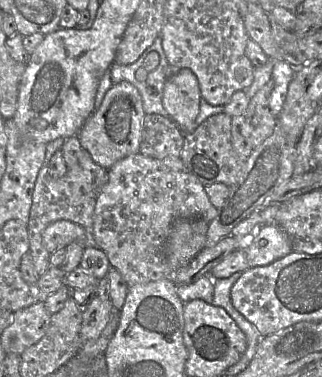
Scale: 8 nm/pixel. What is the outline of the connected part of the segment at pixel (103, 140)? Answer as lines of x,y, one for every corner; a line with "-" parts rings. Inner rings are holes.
127,81
113,84
99,108
91,114
78,133
82,149
89,152
97,165
110,169
121,159
139,153
144,116
142,99
135,86

